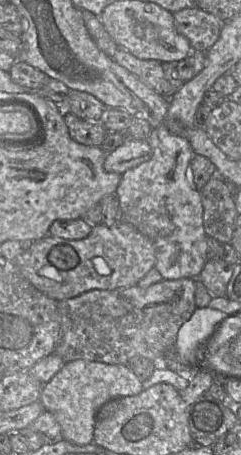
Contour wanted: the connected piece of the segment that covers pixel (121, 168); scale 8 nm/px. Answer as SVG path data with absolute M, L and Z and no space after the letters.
M127 136L121 146L106 155L103 166L107 172L123 175L150 157L151 147L147 140L137 140Z

